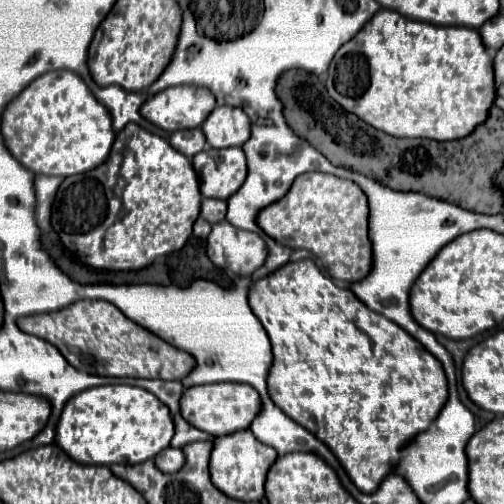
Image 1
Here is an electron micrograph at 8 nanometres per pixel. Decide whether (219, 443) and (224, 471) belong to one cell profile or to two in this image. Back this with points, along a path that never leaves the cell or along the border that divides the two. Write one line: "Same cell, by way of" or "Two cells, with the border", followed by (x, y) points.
Same cell, by way of (228, 457)

